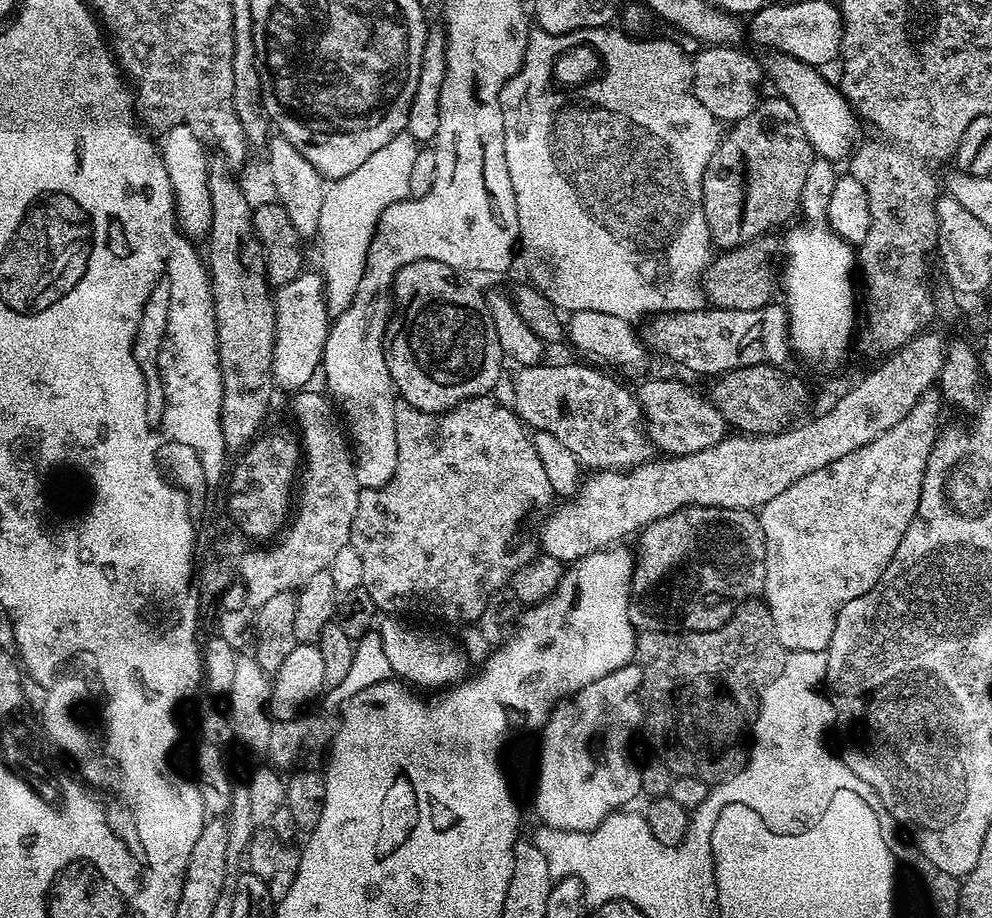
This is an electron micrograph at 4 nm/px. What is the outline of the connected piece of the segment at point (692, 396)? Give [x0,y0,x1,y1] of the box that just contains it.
[638,380,726,456]

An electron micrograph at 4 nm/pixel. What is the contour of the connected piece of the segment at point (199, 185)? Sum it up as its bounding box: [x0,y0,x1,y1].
[159,124,212,240]

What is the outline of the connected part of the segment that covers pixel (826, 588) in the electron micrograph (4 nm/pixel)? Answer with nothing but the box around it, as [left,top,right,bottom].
[759,391,941,653]

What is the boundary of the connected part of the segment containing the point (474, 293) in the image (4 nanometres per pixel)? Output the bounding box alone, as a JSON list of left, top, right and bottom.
[386,260,502,412]

